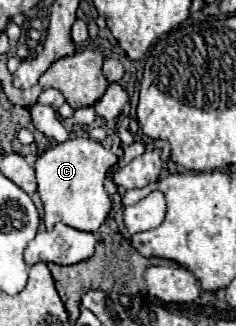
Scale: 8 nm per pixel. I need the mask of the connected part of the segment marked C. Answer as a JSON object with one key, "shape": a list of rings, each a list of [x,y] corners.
{"shape":[[[79,136],[69,138],[53,148],[47,148],[35,162],[37,192],[45,208],[45,228],[51,230],[57,222],[63,222],[81,232],[97,232],[107,220],[113,206],[109,194],[103,188],[105,172],[117,162],[117,156],[101,146],[101,142]]]}

